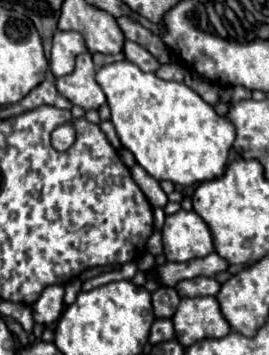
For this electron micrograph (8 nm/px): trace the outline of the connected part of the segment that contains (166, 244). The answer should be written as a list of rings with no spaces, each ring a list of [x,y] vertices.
[[[193,210],[169,214],[163,224],[163,254],[171,262],[187,262],[213,252],[213,240],[207,224]]]

